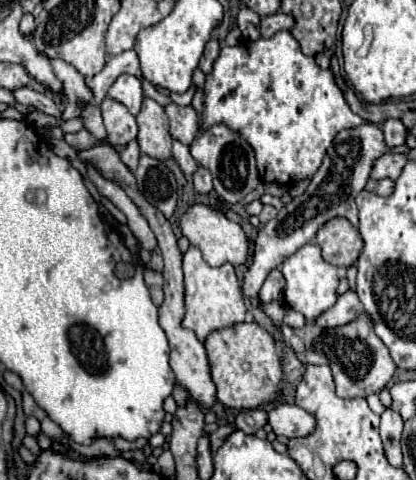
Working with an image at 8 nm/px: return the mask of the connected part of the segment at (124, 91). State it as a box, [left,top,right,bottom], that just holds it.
[107,75,143,115]

